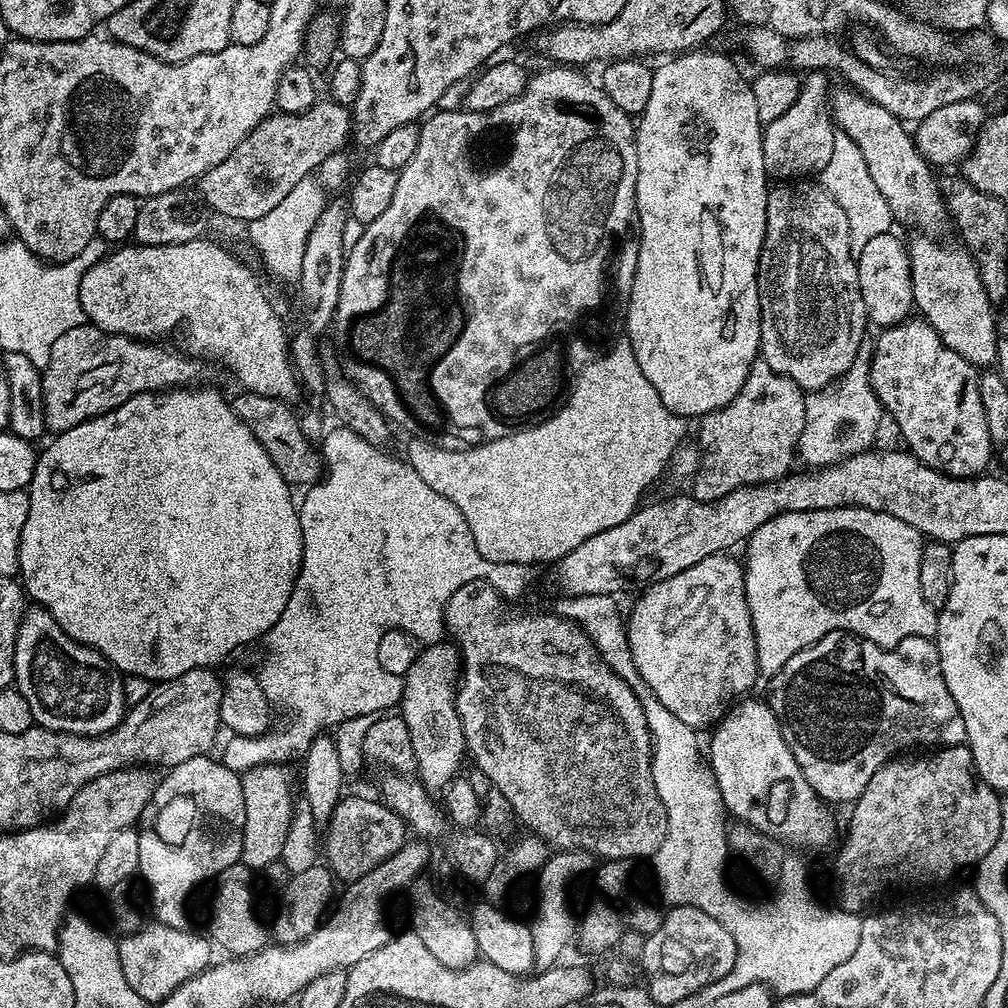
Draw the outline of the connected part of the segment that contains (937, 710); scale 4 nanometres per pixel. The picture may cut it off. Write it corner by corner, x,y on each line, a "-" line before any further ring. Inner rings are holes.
831,632
818,642
798,650
798,654
794,654
794,658
790,658
790,662
786,662
786,666
782,666
782,670
778,670
778,674
771,677
770,684
772,684
772,689
769,690
768,696
766,695
766,702
772,707
773,714
776,715
776,721
782,730
782,738
786,742
786,746
790,746
806,782
810,782
810,786
814,786
817,794
832,806
837,806
836,804
848,806
856,801
862,794
862,790
866,790
870,778
874,778
874,774
878,774
878,770
889,760
897,754
903,753
900,752
903,748
912,748
915,744
960,746
968,738
966,722
962,722
958,702
954,702
954,694
950,694
950,686
946,686
946,678
942,674
942,662
936,649
936,641
927,636
906,638
901,644
895,645
893,650
891,647
881,646
870,642
866,638
856,636
853,632

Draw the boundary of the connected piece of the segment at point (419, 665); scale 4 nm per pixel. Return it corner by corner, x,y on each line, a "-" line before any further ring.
448,640
440,641
437,644
427,645
422,651
424,651
421,655
420,653
415,657
413,664
408,668
408,671
404,676
404,690
403,690
403,698
400,703
400,715
403,717
404,721
407,724
407,729
410,730
411,741
414,747
414,754
416,760
416,774
419,778
422,785
427,788
429,791
438,792
442,789
445,789
452,783
452,781
459,775
459,768
462,764
462,760
466,758
467,755
467,742
465,740
465,732
462,728
461,724
461,716
457,712
456,708
456,690
459,685
459,678
462,674
462,661
460,658
460,650
456,647
455,643
452,643

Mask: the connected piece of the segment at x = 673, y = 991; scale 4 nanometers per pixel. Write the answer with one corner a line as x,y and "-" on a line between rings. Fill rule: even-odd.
678,904
667,911
664,921
652,933
647,933
642,965
652,999
660,1006
675,1006
682,998
730,974
736,961
736,940
722,922
710,918
702,908

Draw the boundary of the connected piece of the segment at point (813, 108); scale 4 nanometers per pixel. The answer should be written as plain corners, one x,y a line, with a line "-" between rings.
810,71
801,79
798,98
774,122
765,125
763,136
763,164
769,177
796,180
816,172
821,173
834,152
835,121
830,109
832,85
829,73

